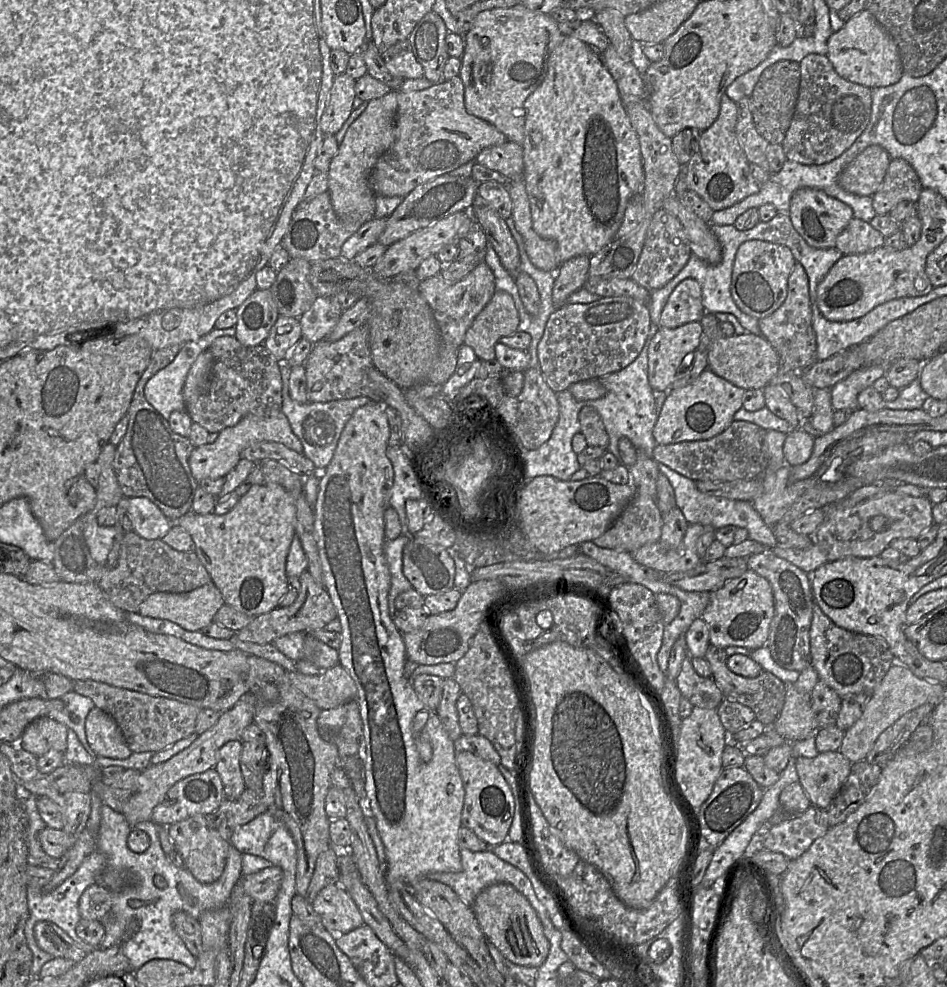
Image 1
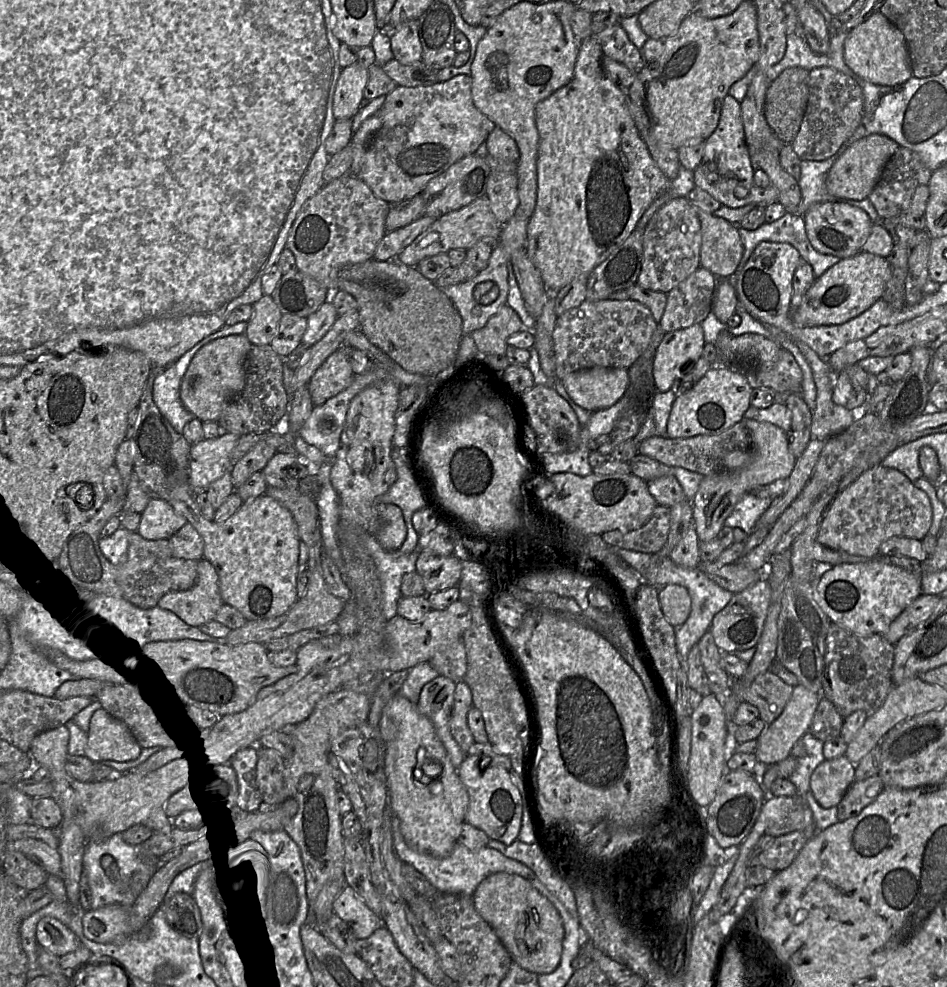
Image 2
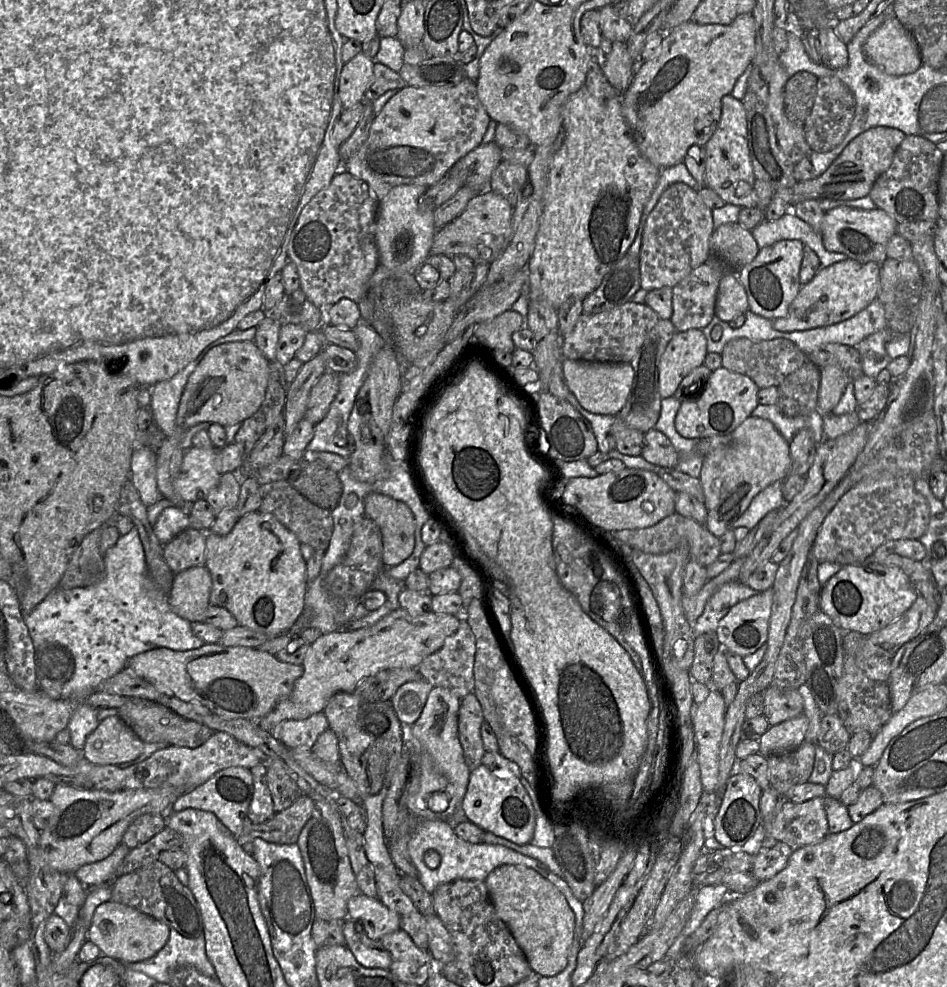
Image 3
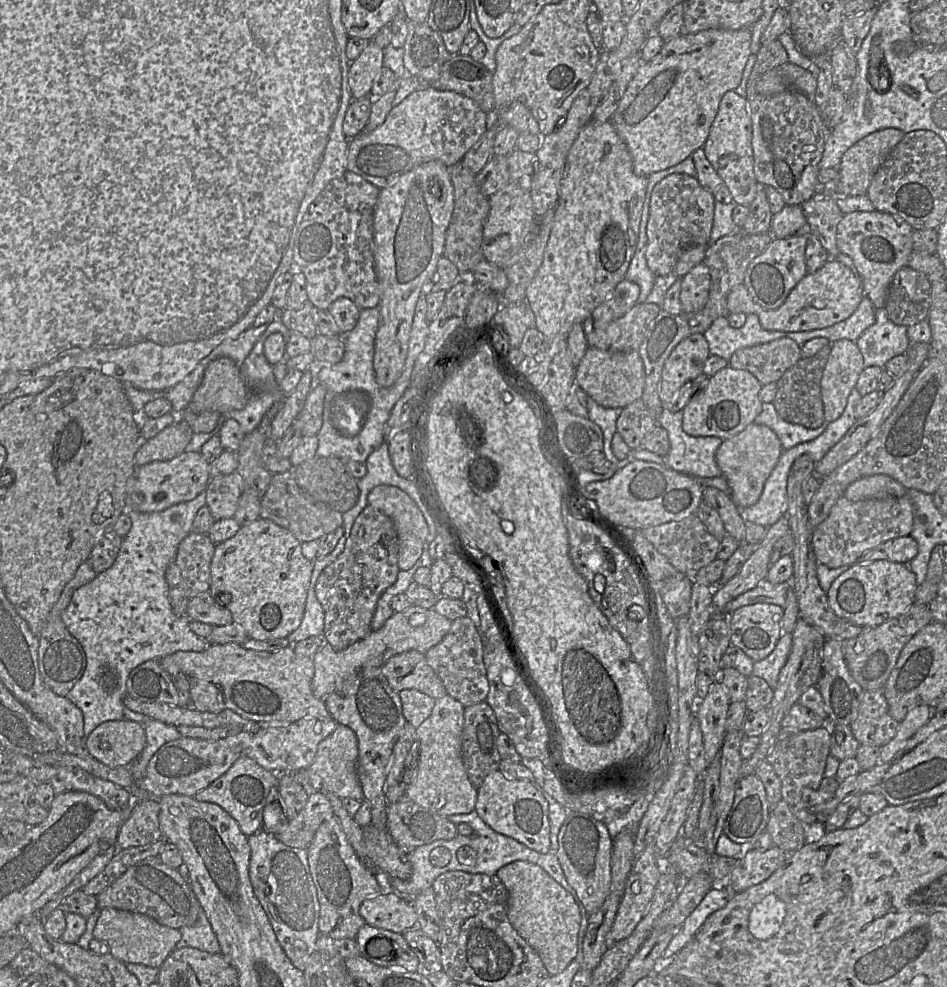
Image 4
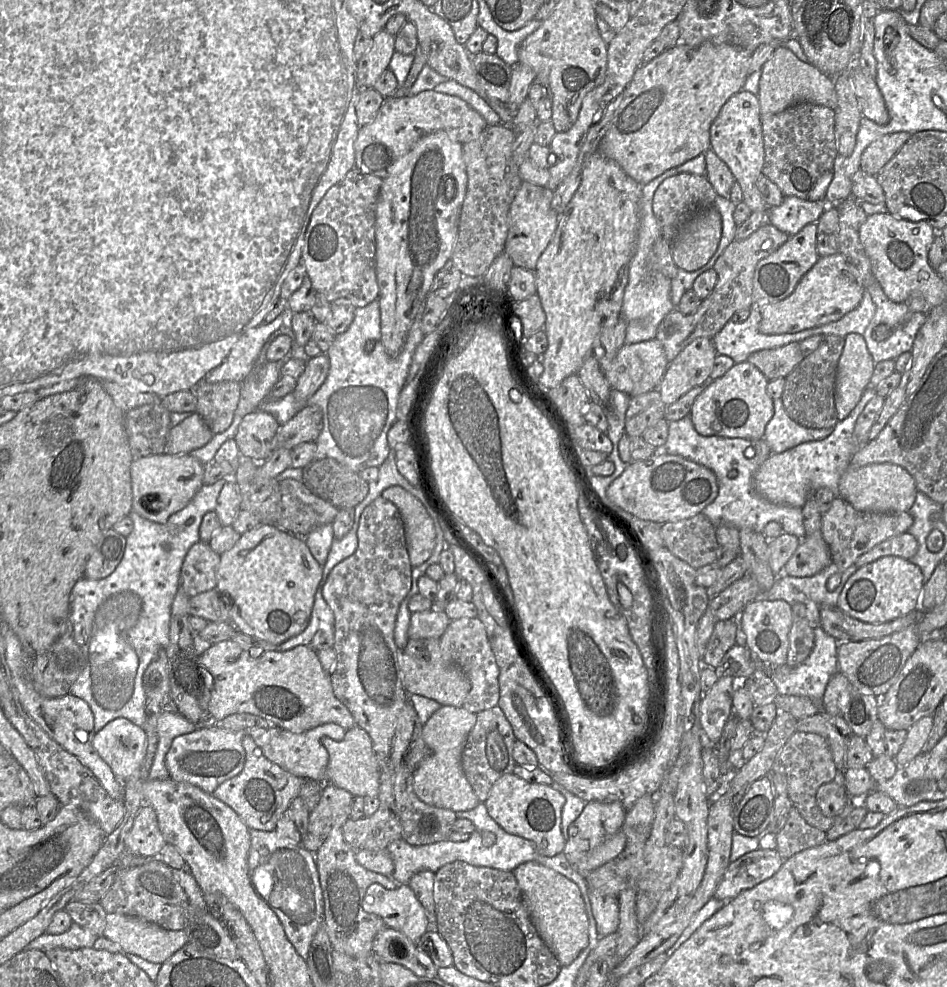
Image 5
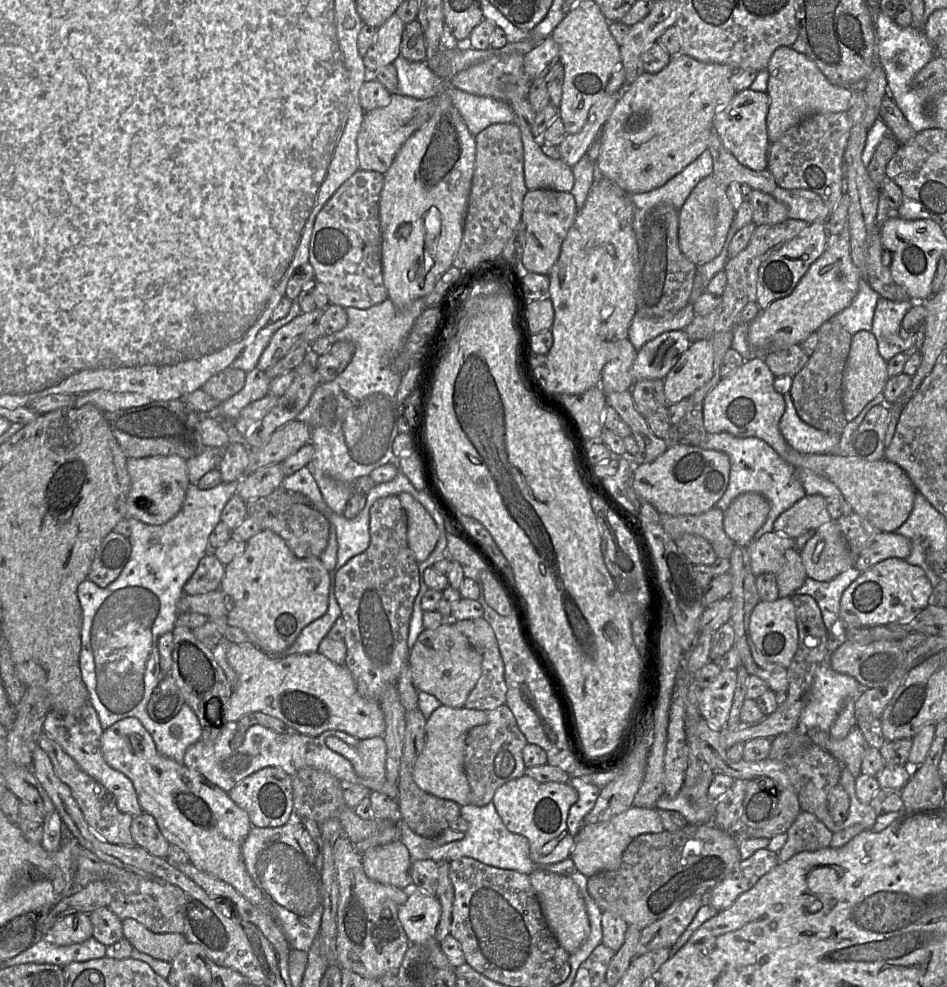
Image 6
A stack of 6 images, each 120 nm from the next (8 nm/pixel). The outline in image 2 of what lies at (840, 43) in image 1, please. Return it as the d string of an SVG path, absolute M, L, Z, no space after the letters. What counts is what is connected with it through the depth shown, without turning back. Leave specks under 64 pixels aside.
M880 11L849 31L844 43L844 61L857 76L873 84L895 86L913 76L903 33Z

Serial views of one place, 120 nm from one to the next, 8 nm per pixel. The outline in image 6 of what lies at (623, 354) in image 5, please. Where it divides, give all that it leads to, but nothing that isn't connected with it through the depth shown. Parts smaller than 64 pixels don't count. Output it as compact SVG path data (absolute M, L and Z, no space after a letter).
M684 330L662 333L638 351L632 370L634 383L643 379L664 379L691 341Z

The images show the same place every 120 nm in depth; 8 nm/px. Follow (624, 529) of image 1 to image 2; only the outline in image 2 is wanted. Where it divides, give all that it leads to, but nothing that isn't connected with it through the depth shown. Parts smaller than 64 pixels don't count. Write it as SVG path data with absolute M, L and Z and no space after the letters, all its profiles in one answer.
M657 505L650 519L640 528L627 533L604 532L602 539L611 546L653 554L665 545L670 529L670 507Z

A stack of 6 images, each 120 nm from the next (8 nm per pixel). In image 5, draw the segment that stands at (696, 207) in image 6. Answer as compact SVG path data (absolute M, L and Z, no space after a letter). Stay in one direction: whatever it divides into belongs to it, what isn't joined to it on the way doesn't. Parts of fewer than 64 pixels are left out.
M715 207L689 217L672 244L672 256L678 269L692 272L706 265L718 249L722 235L722 217Z

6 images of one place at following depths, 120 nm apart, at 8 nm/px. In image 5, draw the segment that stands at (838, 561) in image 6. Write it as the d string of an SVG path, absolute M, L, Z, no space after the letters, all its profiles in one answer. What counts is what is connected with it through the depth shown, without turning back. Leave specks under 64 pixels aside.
M818 531L801 539L797 549L785 564L783 574L791 577L811 577L831 563L829 548Z

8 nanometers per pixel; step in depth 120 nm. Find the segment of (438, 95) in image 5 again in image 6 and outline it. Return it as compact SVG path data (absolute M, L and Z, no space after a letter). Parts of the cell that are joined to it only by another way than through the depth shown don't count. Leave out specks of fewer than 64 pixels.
M391 93L386 106L365 113L357 137L359 170L385 174L404 143L420 129L436 111L436 96L418 100L399 93Z

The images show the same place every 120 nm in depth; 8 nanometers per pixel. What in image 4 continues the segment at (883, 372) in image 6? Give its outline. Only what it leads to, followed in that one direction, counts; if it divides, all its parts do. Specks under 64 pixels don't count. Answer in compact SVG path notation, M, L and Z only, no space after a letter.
M840 339L832 342L821 379L826 422L832 422L841 416L864 369L864 358L855 341Z

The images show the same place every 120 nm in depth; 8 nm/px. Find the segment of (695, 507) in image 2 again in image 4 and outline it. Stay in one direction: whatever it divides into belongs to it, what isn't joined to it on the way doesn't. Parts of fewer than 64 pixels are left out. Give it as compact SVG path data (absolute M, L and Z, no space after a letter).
M755 422L733 437L724 439L715 454L722 476L729 485L729 495L738 508L755 504L763 486L783 453L781 442L769 427Z

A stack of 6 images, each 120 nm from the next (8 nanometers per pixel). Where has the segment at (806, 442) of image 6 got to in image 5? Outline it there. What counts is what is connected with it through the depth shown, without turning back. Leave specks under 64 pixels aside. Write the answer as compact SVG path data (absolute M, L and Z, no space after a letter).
M781 397L773 400L773 405L774 415L764 434L764 440L773 453L784 452L802 443L822 440L833 432L833 428L807 428L796 423L787 414Z

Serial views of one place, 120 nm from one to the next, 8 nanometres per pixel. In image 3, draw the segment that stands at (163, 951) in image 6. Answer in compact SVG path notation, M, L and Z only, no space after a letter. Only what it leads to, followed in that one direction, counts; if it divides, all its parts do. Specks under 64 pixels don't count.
M110 900L100 904L94 911L86 939L98 946L104 956L116 959L123 963L130 963L144 961L155 956L167 943L169 934L170 928L164 923L131 906Z

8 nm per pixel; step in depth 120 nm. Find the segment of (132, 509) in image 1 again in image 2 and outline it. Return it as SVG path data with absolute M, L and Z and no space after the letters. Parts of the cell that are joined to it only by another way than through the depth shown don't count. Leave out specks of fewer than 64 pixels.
M150 498L141 513L137 533L147 540L168 539L187 522L186 518L177 514L169 502Z

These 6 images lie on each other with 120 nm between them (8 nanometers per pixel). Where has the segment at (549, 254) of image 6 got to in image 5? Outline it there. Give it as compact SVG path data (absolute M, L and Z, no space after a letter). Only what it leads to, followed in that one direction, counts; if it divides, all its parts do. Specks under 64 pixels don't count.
M522 182L509 210L509 231L504 247L504 253L512 259L515 267L534 271L540 256L551 242L559 222L559 213L552 207L553 196L553 191L546 187Z

